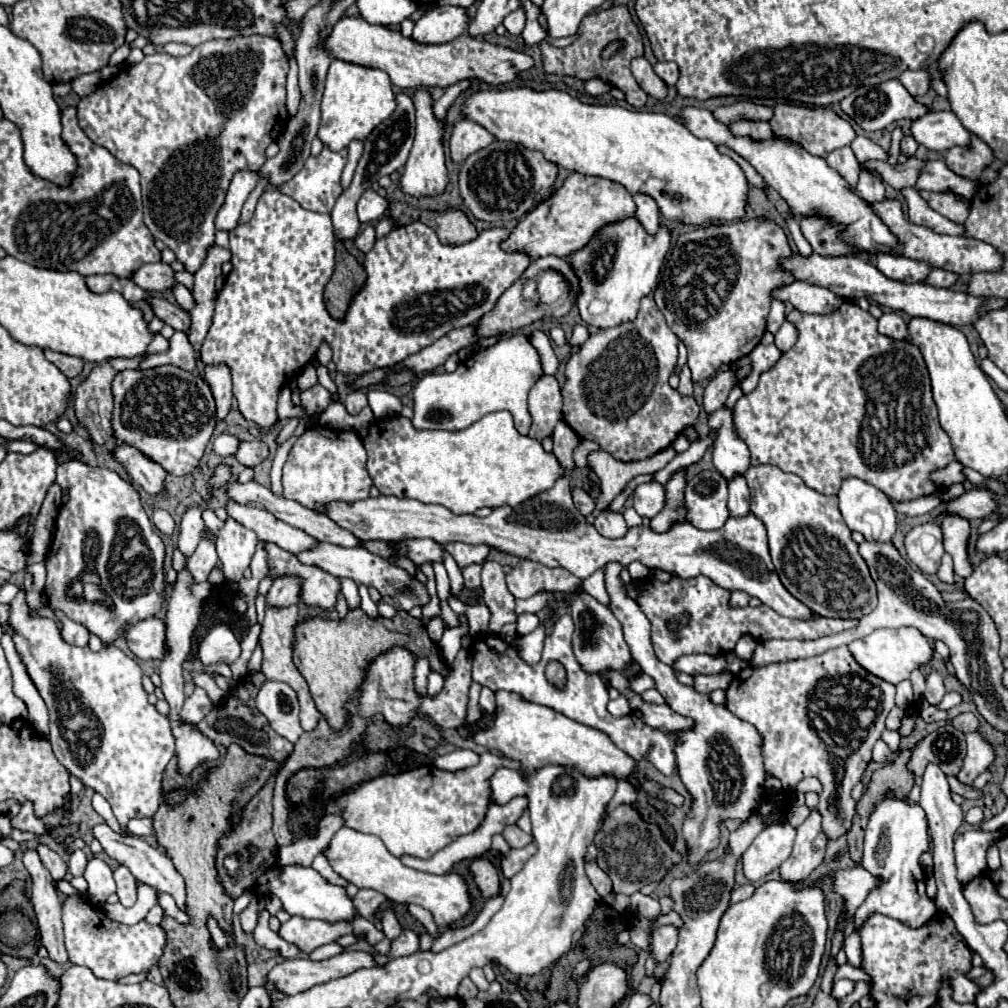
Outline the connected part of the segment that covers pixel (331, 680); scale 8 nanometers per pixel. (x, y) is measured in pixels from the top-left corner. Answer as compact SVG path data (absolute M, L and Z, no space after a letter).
M356 609L348 611L346 619L342 621L310 619L296 627L294 663L304 675L314 703L328 721L330 729L342 731L348 725L352 715L344 705L358 695L358 689L366 677L368 663L394 647L404 647L414 657L426 657L430 661L430 671L440 673L444 679L448 677L448 665L440 661L440 651L430 641L426 627L420 621L396 621L382 617L370 619L366 613L362 613L362 609Z

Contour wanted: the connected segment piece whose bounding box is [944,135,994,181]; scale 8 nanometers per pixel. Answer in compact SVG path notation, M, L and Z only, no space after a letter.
M972 135L972 149L952 147L952 149L948 149L948 155L944 161L946 161L948 169L954 171L956 175L976 181L976 179L980 179L982 169L986 169L994 161L994 155L984 141L980 141L978 137Z

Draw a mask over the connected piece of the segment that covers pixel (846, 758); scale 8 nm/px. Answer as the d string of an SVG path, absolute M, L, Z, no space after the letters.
M844 645L808 659L770 663L766 667L744 667L734 675L726 689L726 707L738 719L748 721L758 729L762 735L760 749L764 767L770 775L780 779L784 791L794 791L804 777L814 775L820 779L824 789L816 809L822 815L822 831L828 841L846 835L856 815L856 801L850 793L870 763L874 743L882 737L884 721L894 707L894 685L860 667Z

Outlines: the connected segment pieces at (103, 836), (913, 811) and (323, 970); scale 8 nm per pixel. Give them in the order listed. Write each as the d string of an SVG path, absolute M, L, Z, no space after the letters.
M94 825L92 835L100 841L100 845L104 847L104 851L106 851L112 859L116 859L120 865L126 865L126 867L130 869L130 873L132 873L138 881L148 883L148 885L152 885L152 887L158 889L158 891L170 893L170 895L176 899L176 905L178 905L182 911L186 911L186 905L184 905L184 897L186 897L186 893L184 893L184 881L182 881L180 873L176 873L172 861L168 861L168 857L164 857L164 851L162 851L160 847L154 849L154 847L150 847L144 839L134 837L134 835L122 837L122 835L118 835L118 833L114 833L108 825Z
M884 799L876 805L868 827L866 827L866 839L864 839L864 853L862 853L862 867L878 877L878 883L866 897L866 901L856 909L854 913L854 931L844 939L844 953L848 959L848 965L862 967L862 943L860 943L860 929L864 923L876 915L882 913L886 917L892 917L912 929L918 929L926 925L930 919L936 917L938 909L936 905L926 897L926 875L920 867L918 857L930 849L930 837L928 837L928 825L926 825L926 813L918 805L908 805L904 799Z
M344 951L336 957L324 961L310 959L286 959L270 969L266 983L272 983L276 991L286 995L296 995L312 985L320 985L324 981L332 981L336 977L344 977L344 973L352 973L356 969L376 965L372 955L364 951Z

